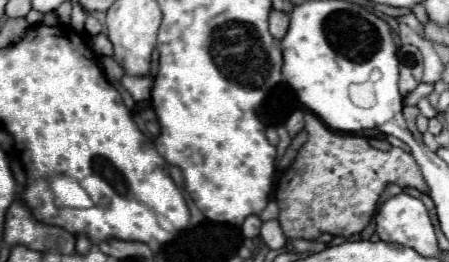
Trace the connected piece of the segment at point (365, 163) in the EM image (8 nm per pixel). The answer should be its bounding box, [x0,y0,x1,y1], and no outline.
[277,111,429,239]

